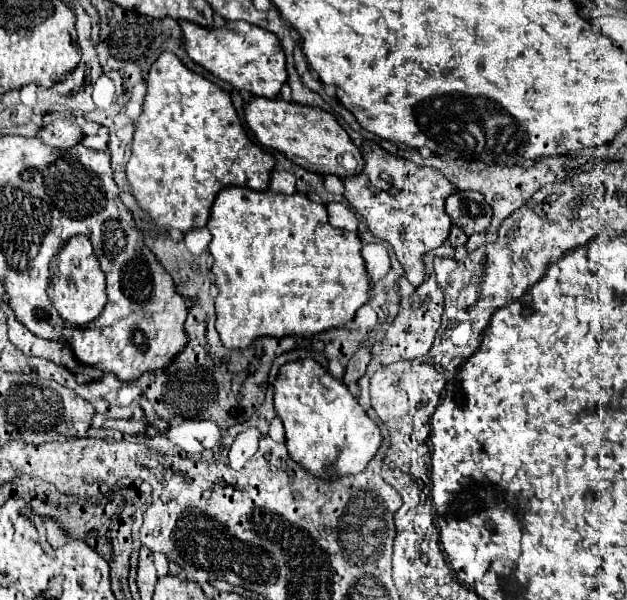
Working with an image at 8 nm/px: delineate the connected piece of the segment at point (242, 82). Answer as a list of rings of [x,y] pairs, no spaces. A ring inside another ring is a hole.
[[[184,20],[184,22],[180,22],[180,28],[184,34],[184,46],[186,46],[188,56],[196,64],[206,68],[210,74],[232,84],[236,90],[248,90],[254,96],[264,96],[264,98],[280,96],[280,88],[286,84],[288,74],[286,74],[286,60],[284,60],[282,46],[274,34],[268,34],[264,28],[258,28],[248,22],[228,22],[226,28],[220,30],[220,28],[202,28],[202,26],[196,26],[196,24]]]

